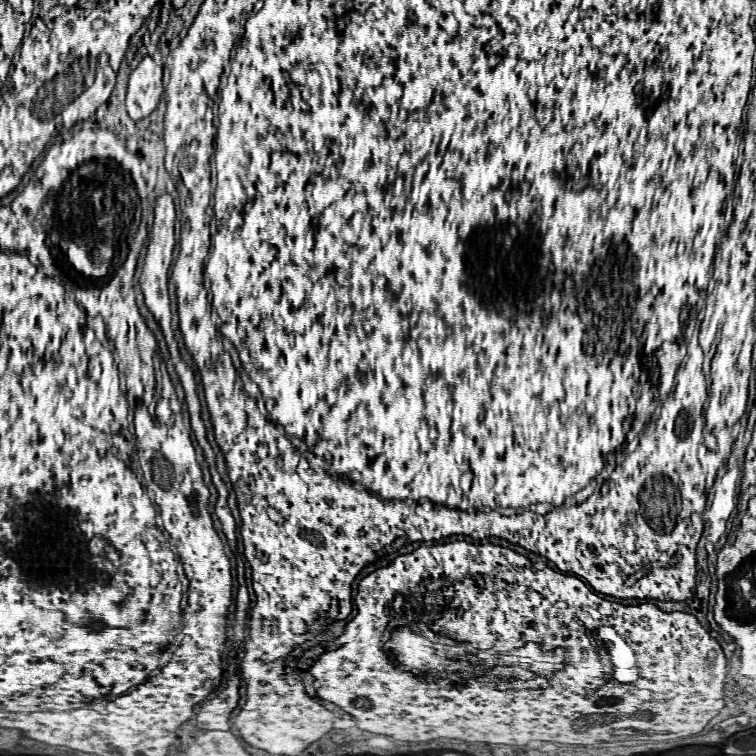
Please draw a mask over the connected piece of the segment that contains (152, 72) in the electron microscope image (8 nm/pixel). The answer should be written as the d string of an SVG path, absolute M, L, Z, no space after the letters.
M145 56L129 76L129 86L127 86L129 116L133 120L147 118L157 108L161 94L163 94L161 66L157 66L151 56Z

